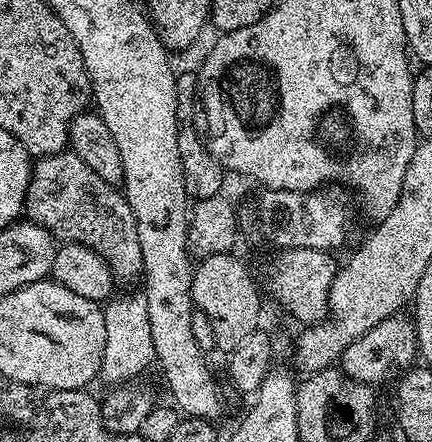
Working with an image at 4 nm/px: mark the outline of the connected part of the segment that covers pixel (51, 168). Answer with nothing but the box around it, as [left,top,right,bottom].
[23,149,143,283]

